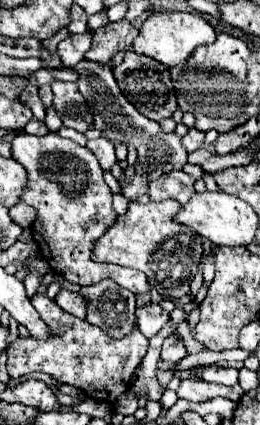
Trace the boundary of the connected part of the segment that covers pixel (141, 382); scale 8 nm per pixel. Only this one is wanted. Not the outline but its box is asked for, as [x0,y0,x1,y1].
[130,322,172,400]

